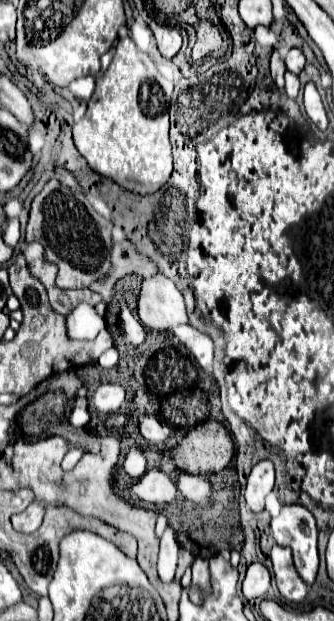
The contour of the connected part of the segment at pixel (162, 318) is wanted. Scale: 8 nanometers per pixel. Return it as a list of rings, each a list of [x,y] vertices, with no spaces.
[[[152,276],[142,282],[138,294],[140,322],[150,330],[166,330],[174,324],[188,324],[184,298],[166,276]]]

